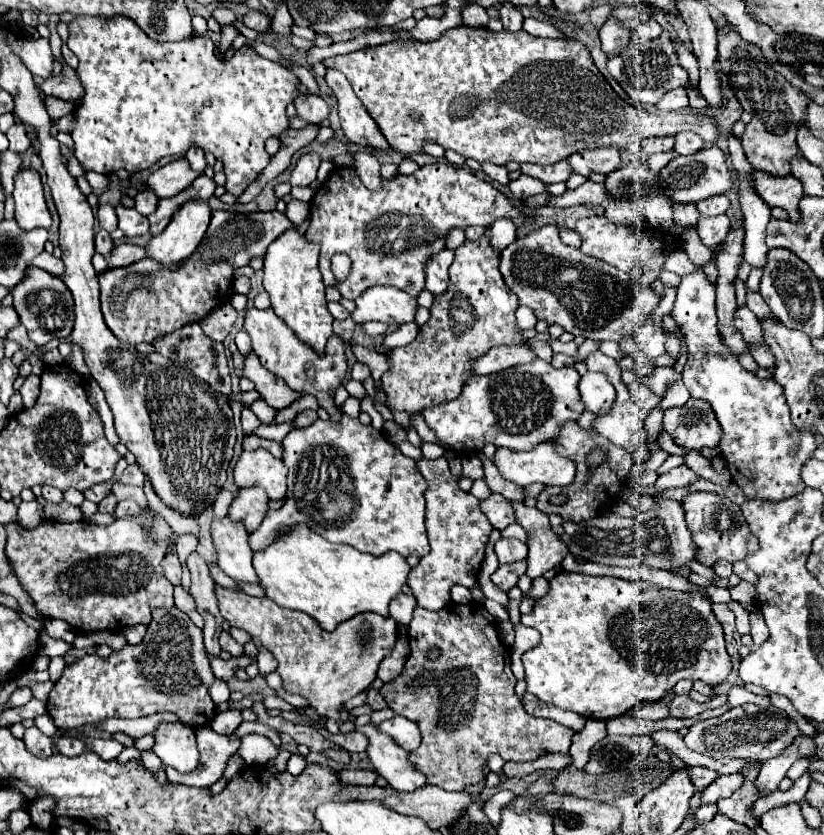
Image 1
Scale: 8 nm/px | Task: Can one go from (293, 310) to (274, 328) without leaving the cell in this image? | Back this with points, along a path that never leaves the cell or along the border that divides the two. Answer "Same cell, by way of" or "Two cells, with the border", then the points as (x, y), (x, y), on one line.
Two cells, with the border (271, 306), (277, 317), (280, 317), (292, 329), (292, 332), (296, 333), (296, 336), (301, 341), (304, 341), (312, 348)

